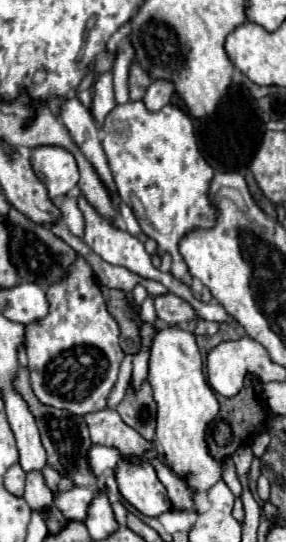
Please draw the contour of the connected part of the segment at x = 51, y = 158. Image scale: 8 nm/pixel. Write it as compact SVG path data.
M39 146L33 150L31 166L47 188L49 198L65 196L79 180L79 170L73 154L59 146Z

